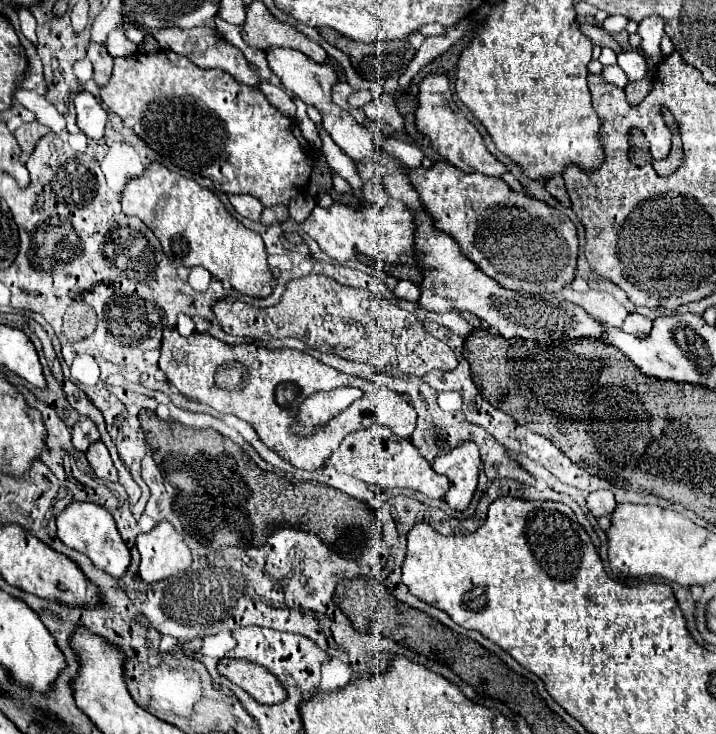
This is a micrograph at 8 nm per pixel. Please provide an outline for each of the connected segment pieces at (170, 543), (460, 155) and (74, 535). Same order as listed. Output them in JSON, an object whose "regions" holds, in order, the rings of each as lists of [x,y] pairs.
{"regions":[[[[160,522],[152,532],[136,540],[140,552],[140,576],[146,582],[170,578],[192,564],[190,548],[170,522]]],[[[444,72],[428,74],[420,82],[420,94],[418,94],[418,108],[416,108],[416,126],[422,134],[426,134],[432,142],[432,148],[438,150],[440,156],[462,168],[462,172],[480,172],[490,178],[500,178],[508,172],[508,166],[498,162],[488,150],[480,136],[480,132],[466,120],[466,116],[458,110],[458,106],[452,100],[450,92],[450,80]]],[[[72,500],[62,512],[58,512],[56,526],[58,526],[58,538],[66,546],[86,554],[96,568],[108,572],[110,576],[114,576],[114,578],[124,576],[124,572],[130,566],[130,550],[126,548],[124,540],[120,538],[116,522],[114,522],[112,514],[106,512],[106,508],[100,508],[98,504],[92,504],[92,502]]]]}

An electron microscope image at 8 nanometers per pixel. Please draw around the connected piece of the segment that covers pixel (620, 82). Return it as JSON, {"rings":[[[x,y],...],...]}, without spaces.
{"rings":[[[614,64],[614,66],[606,66],[604,68],[604,78],[608,78],[608,82],[610,84],[614,84],[614,86],[618,86],[618,88],[624,88],[626,84],[628,84],[628,80],[626,80],[626,74]]]}

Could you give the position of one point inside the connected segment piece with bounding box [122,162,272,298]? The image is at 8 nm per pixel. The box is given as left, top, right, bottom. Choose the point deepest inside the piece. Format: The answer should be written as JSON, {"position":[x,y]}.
{"position":[195,229]}

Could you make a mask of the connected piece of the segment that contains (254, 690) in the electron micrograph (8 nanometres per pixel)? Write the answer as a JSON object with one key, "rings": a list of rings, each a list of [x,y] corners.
{"rings":[[[222,658],[218,662],[218,672],[236,686],[244,688],[258,704],[278,704],[286,698],[286,690],[276,676],[260,664],[238,658]]]}

